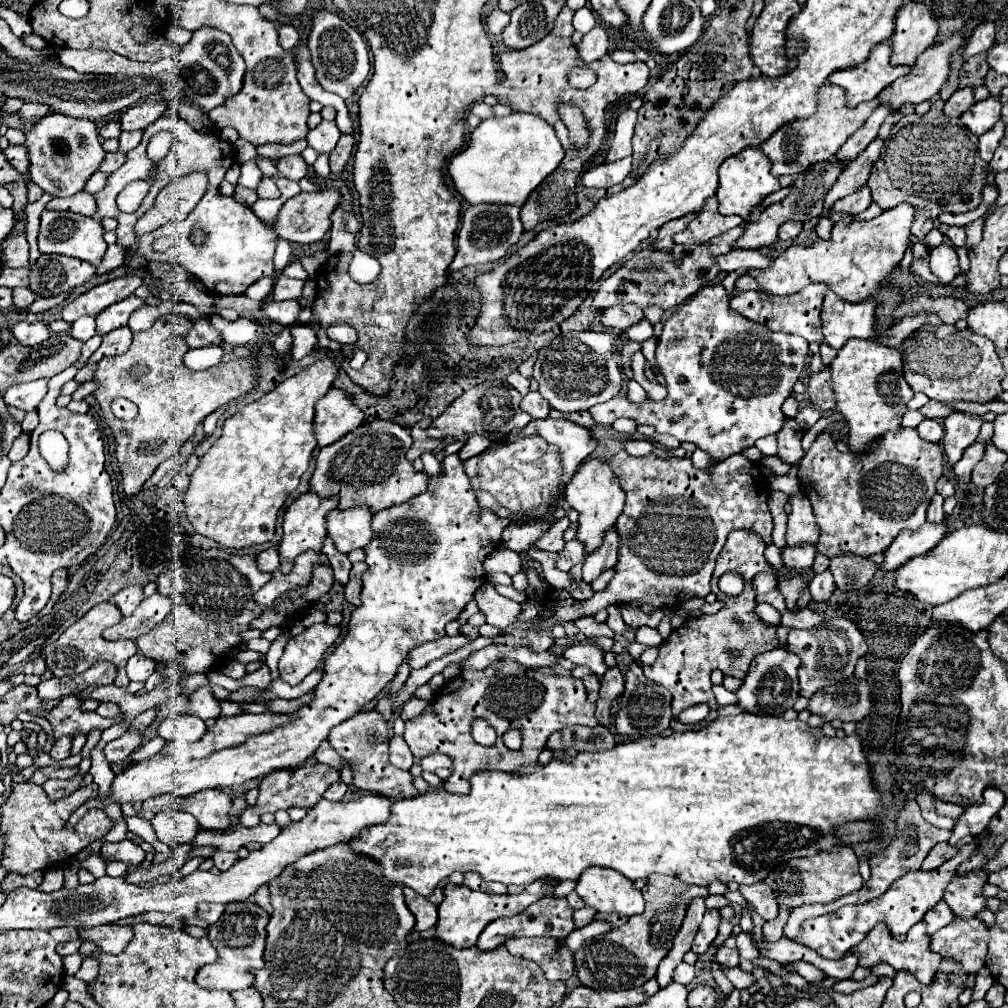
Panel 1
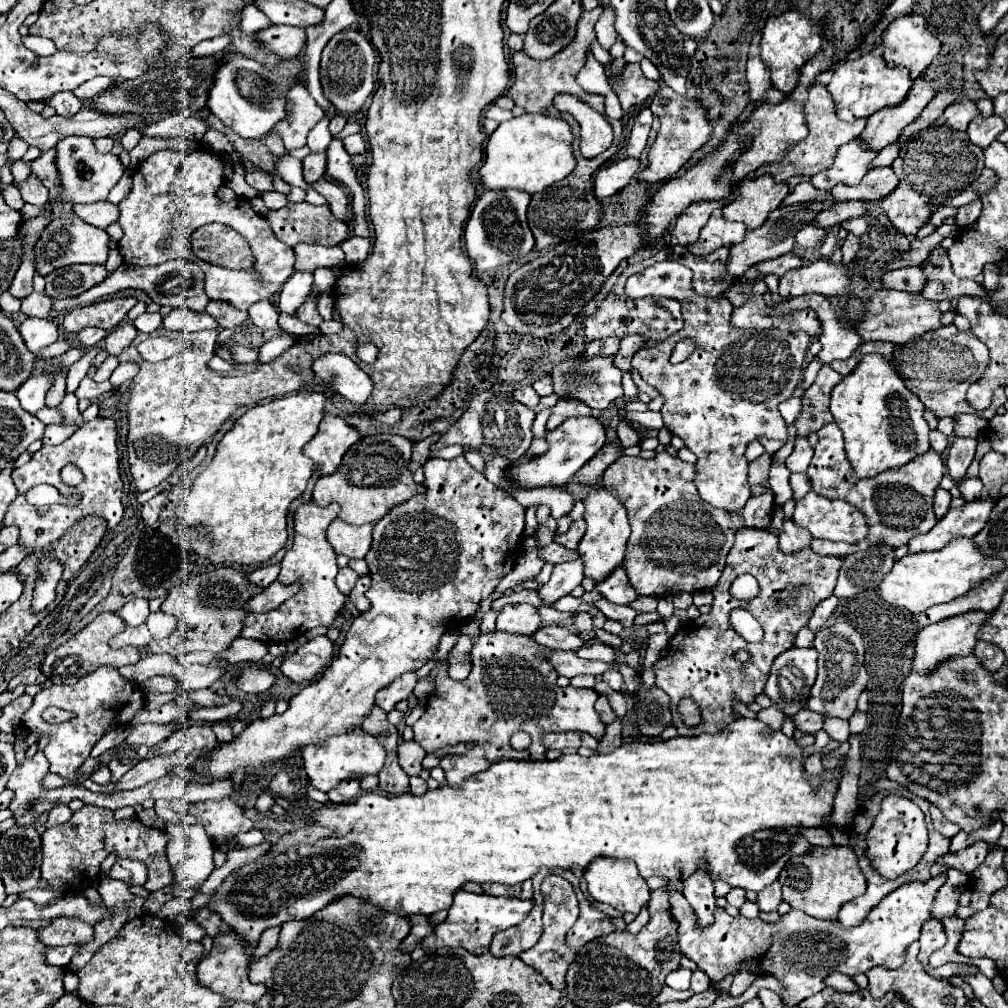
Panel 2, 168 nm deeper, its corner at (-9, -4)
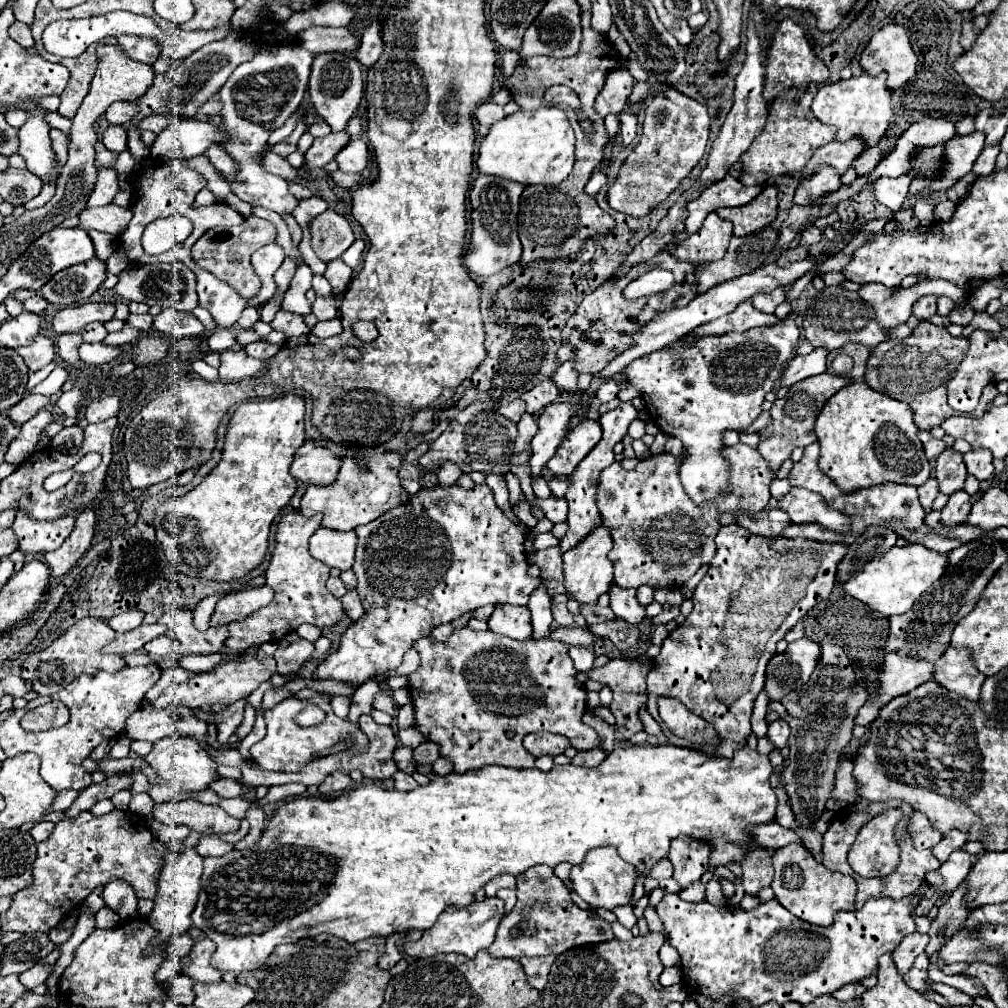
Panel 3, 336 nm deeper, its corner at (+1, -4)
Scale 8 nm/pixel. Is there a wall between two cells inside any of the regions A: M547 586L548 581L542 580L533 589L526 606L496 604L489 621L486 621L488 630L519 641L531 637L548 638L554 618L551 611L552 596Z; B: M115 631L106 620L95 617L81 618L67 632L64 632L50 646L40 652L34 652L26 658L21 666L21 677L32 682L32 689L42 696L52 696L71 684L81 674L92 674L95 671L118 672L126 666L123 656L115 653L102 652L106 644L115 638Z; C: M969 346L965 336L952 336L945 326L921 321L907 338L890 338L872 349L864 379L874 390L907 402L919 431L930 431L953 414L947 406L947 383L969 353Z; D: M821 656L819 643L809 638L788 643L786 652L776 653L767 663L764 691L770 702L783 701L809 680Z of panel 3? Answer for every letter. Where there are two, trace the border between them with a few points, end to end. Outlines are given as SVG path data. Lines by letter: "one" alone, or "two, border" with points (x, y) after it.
A: two, border (525, 607), (529, 610), (531, 616), (532, 636)
B: one
C: one
D: one

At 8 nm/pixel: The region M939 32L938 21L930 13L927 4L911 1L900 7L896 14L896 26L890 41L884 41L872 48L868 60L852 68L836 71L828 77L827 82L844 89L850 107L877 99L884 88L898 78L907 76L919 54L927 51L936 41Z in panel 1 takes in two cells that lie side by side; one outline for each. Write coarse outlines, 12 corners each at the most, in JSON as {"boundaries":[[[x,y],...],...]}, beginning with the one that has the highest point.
{"boundaries":[[[927,4],[900,7],[889,43],[892,65],[912,67],[936,41]],[[891,43],[827,82],[845,90],[850,107],[877,99],[911,70],[892,65]]]}

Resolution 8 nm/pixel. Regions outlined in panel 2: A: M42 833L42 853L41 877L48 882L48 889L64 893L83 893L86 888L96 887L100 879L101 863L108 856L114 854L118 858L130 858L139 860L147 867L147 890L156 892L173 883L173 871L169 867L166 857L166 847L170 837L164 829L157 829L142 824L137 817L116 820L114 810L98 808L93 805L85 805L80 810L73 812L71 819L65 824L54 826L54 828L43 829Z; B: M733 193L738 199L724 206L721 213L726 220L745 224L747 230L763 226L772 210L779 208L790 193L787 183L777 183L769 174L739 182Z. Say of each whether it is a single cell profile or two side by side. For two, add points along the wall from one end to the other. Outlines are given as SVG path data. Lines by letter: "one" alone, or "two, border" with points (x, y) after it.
A: one
B: one

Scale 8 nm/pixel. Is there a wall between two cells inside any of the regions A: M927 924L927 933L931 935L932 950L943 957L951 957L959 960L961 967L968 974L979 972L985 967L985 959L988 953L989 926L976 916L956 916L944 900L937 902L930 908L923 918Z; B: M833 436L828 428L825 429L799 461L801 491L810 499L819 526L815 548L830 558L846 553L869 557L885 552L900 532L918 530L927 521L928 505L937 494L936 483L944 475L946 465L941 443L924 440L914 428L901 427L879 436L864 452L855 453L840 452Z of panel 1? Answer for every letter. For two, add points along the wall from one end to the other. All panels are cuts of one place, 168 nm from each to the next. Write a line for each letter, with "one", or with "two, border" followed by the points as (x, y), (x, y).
A: two, border (955, 915), (945, 925), (930, 934)
B: one

